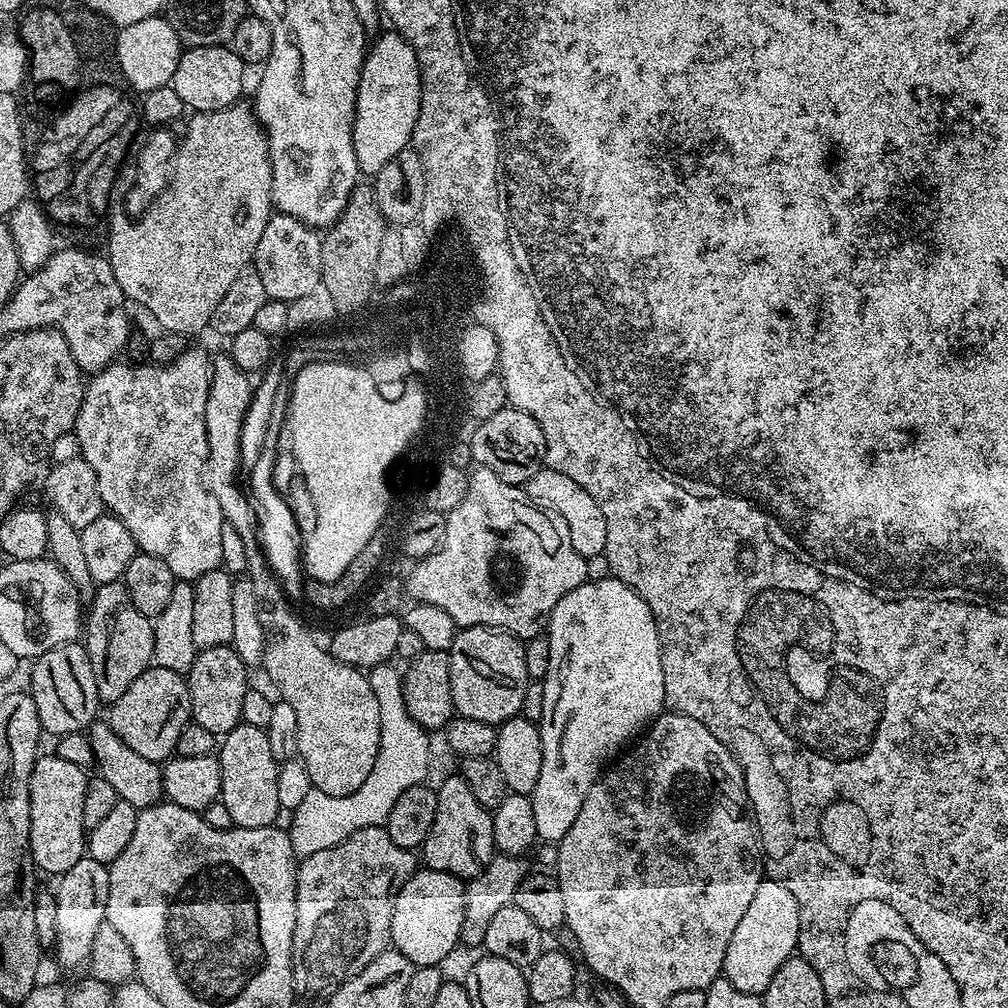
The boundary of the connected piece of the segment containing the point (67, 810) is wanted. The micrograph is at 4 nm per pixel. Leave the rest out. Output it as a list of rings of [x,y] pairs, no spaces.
[[[54,754],[41,755],[30,778],[30,851],[32,863],[53,878],[64,875],[74,862],[85,859],[86,829],[82,822],[82,801],[86,798],[89,773]]]

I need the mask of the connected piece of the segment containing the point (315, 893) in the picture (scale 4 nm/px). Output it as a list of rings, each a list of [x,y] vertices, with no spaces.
[[[384,826],[360,828],[354,834],[350,834],[350,838],[346,838],[326,850],[318,850],[318,854],[310,854],[299,861],[296,869],[296,925],[294,926],[294,942],[292,943],[292,977],[297,993],[321,992],[321,997],[330,997],[336,993],[338,986],[342,986],[355,973],[370,966],[370,962],[374,962],[374,958],[378,958],[378,954],[382,954],[390,947],[392,942],[390,918],[394,914],[394,898],[398,894],[398,890],[402,890],[402,886],[416,871],[418,871],[417,853],[411,848],[394,846],[394,838],[390,838],[387,827]]]

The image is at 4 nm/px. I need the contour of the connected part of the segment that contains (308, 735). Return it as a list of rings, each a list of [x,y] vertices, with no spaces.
[[[213,355],[210,360],[210,392],[206,398],[206,442],[208,443],[208,463],[206,465],[206,483],[208,493],[214,497],[217,506],[222,510],[227,527],[240,539],[240,548],[244,551],[244,564],[248,567],[246,579],[254,584],[257,606],[260,608],[261,624],[267,635],[264,648],[263,670],[268,671],[272,684],[277,688],[279,699],[290,702],[294,706],[294,718],[298,718],[298,742],[296,752],[298,759],[309,772],[313,788],[322,790],[331,796],[354,794],[370,778],[370,770],[374,770],[374,762],[378,758],[380,745],[380,719],[378,718],[378,698],[374,698],[374,690],[370,690],[367,675],[361,669],[350,666],[346,662],[338,662],[327,647],[316,644],[316,640],[304,629],[304,624],[288,612],[290,607],[280,581],[268,566],[264,557],[264,547],[258,535],[258,512],[250,503],[249,497],[240,493],[236,485],[236,471],[240,468],[240,435],[244,432],[244,419],[248,416],[248,407],[252,404],[252,384],[249,373],[243,372],[233,362],[231,355]]]

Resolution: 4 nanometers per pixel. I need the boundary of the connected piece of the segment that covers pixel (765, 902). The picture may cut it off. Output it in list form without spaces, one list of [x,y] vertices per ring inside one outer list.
[[[763,880],[746,914],[738,921],[738,927],[730,937],[730,946],[726,946],[723,979],[746,994],[760,996],[770,986],[774,974],[778,974],[778,966],[797,951],[799,925],[798,902],[794,902],[794,894],[790,894],[782,882]]]

